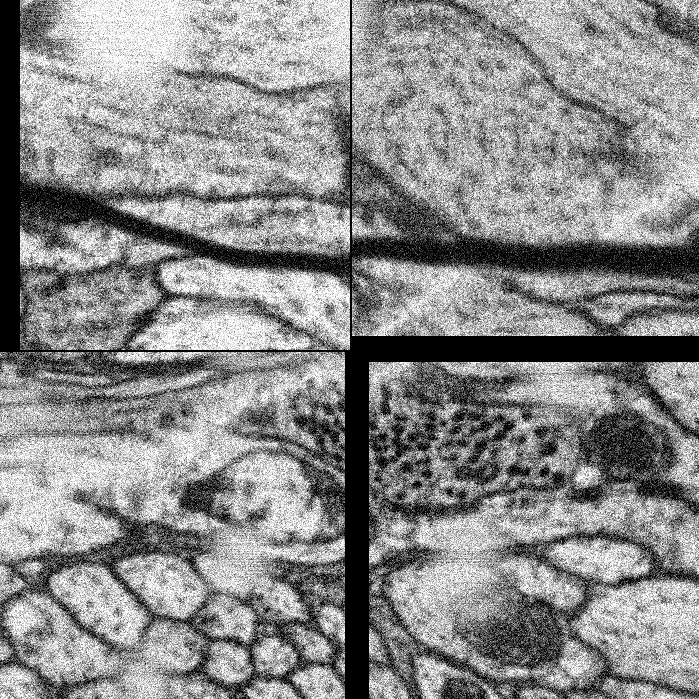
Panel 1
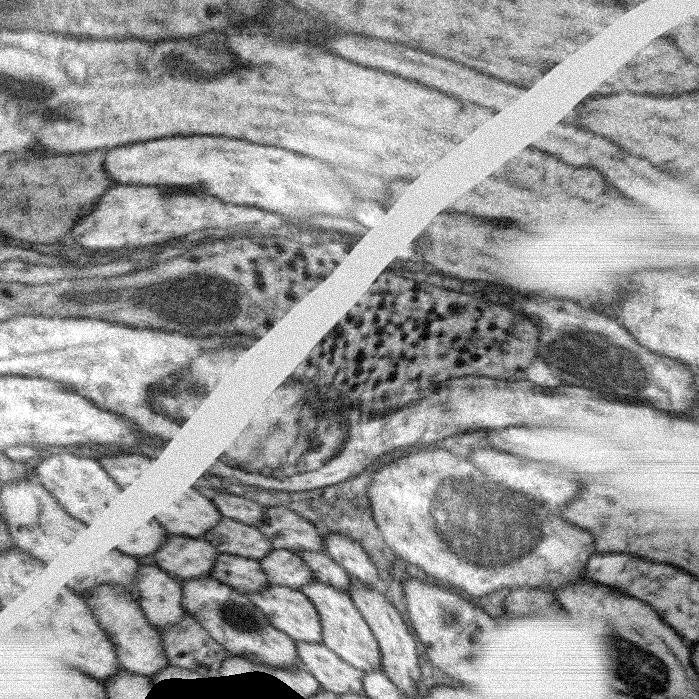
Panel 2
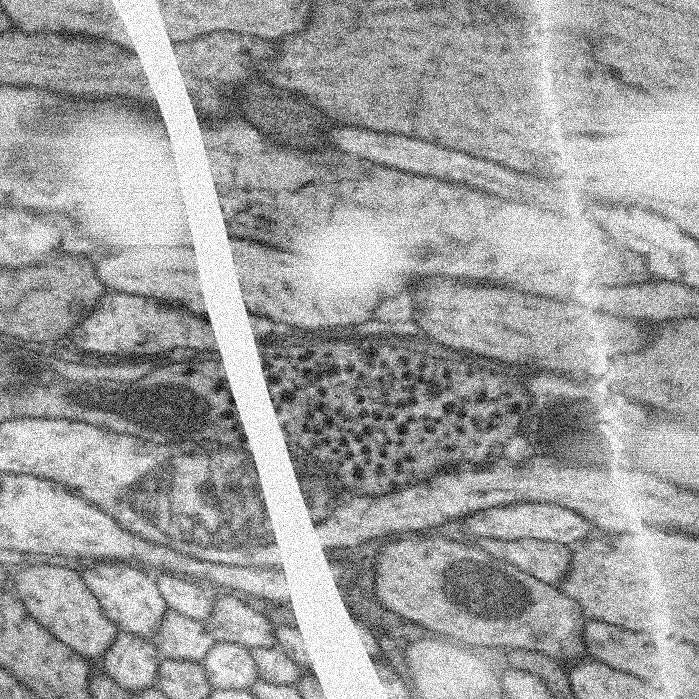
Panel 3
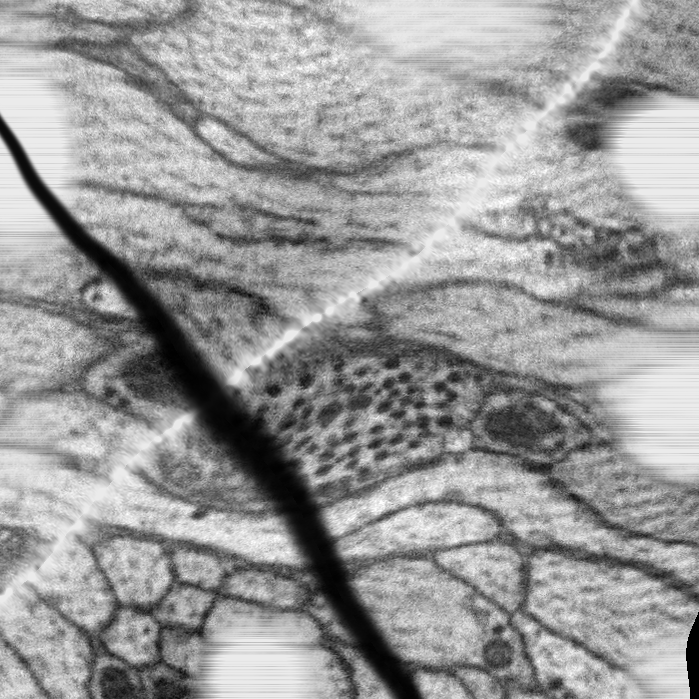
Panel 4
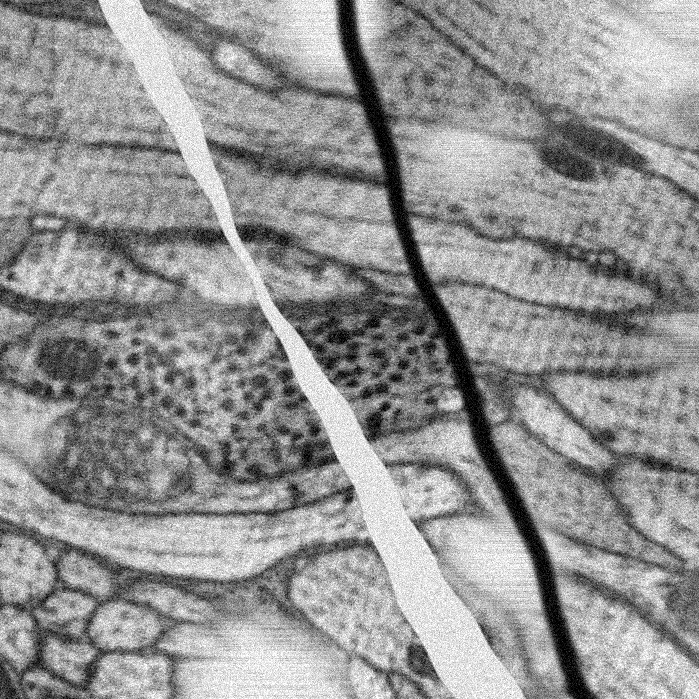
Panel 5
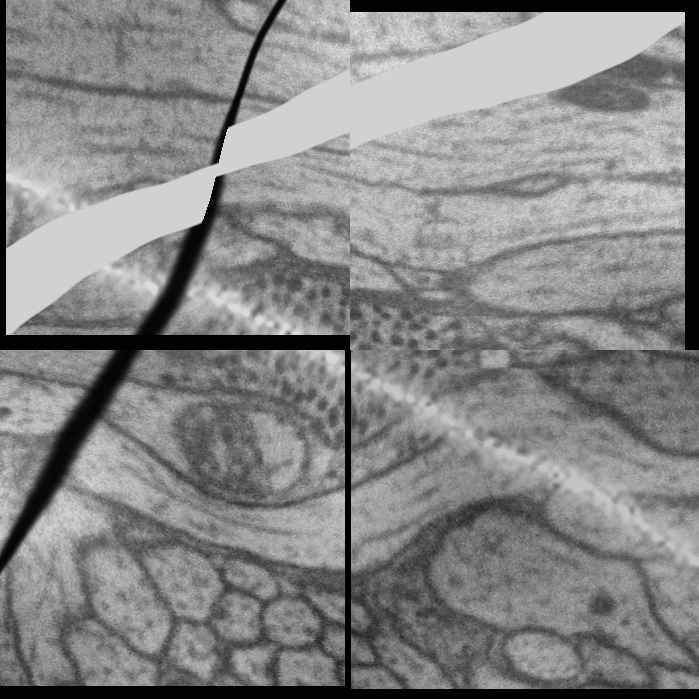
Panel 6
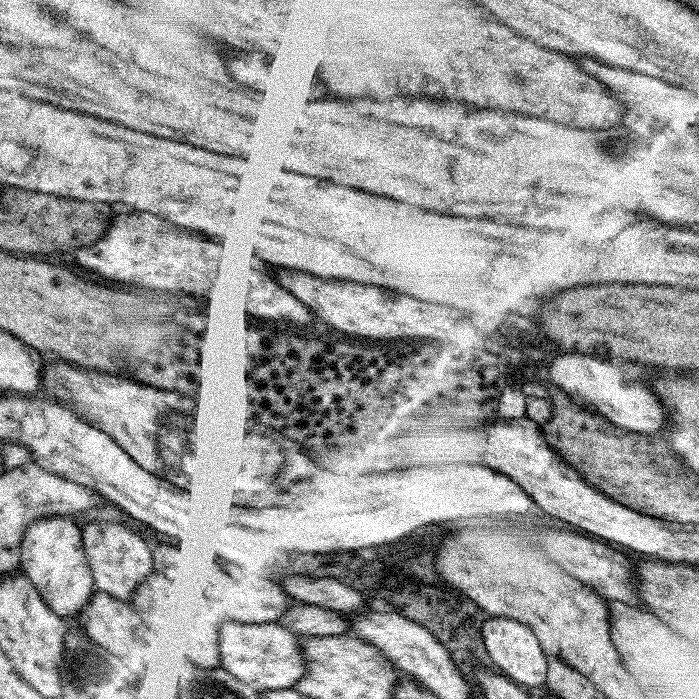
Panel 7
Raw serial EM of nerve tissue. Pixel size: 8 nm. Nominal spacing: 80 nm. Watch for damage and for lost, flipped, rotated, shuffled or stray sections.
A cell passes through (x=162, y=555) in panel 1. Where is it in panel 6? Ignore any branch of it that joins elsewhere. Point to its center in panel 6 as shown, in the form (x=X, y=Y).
(x=191, y=587)

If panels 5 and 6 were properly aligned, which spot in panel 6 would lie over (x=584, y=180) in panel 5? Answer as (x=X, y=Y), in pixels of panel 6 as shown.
(x=651, y=111)

